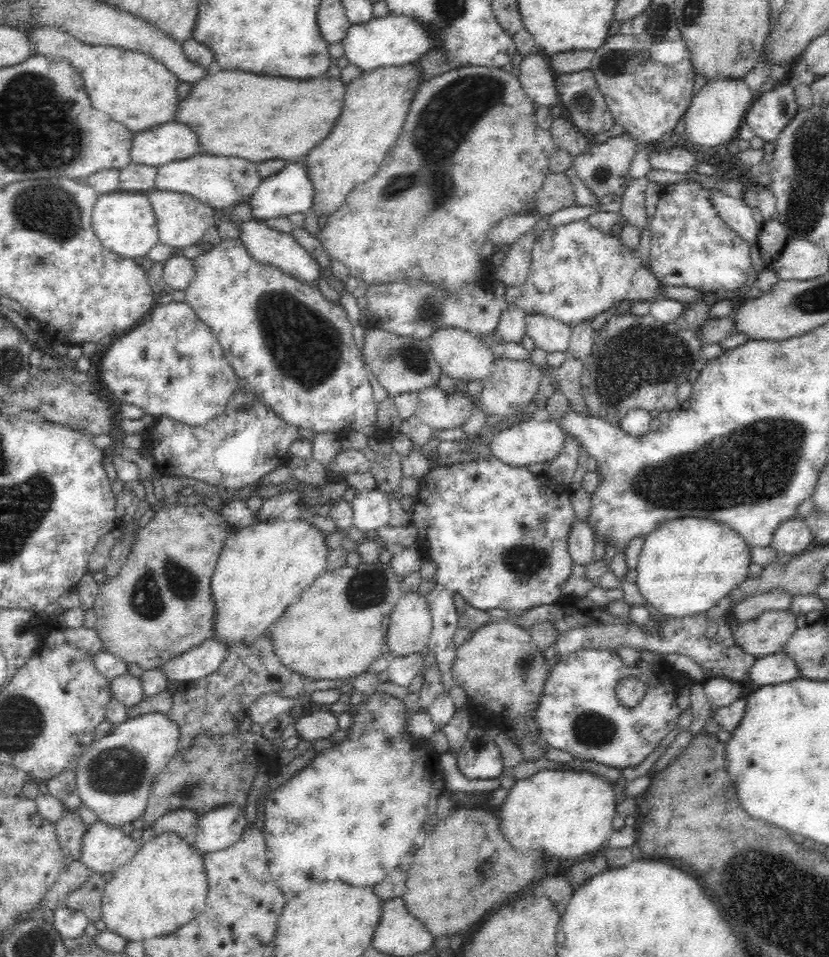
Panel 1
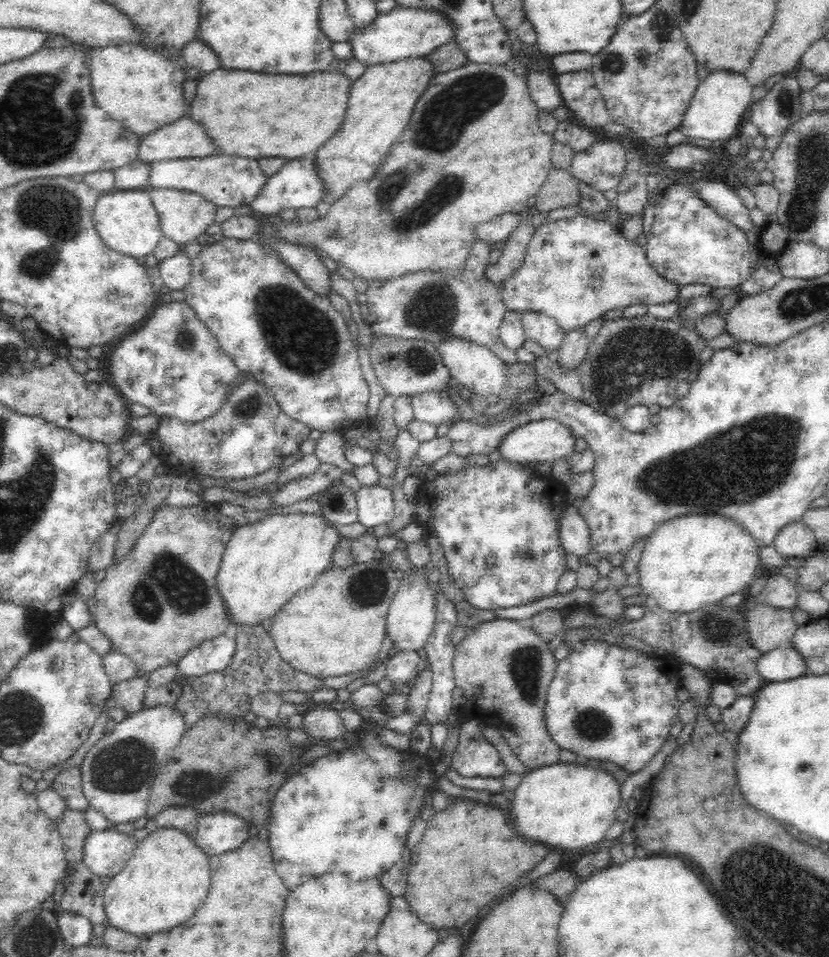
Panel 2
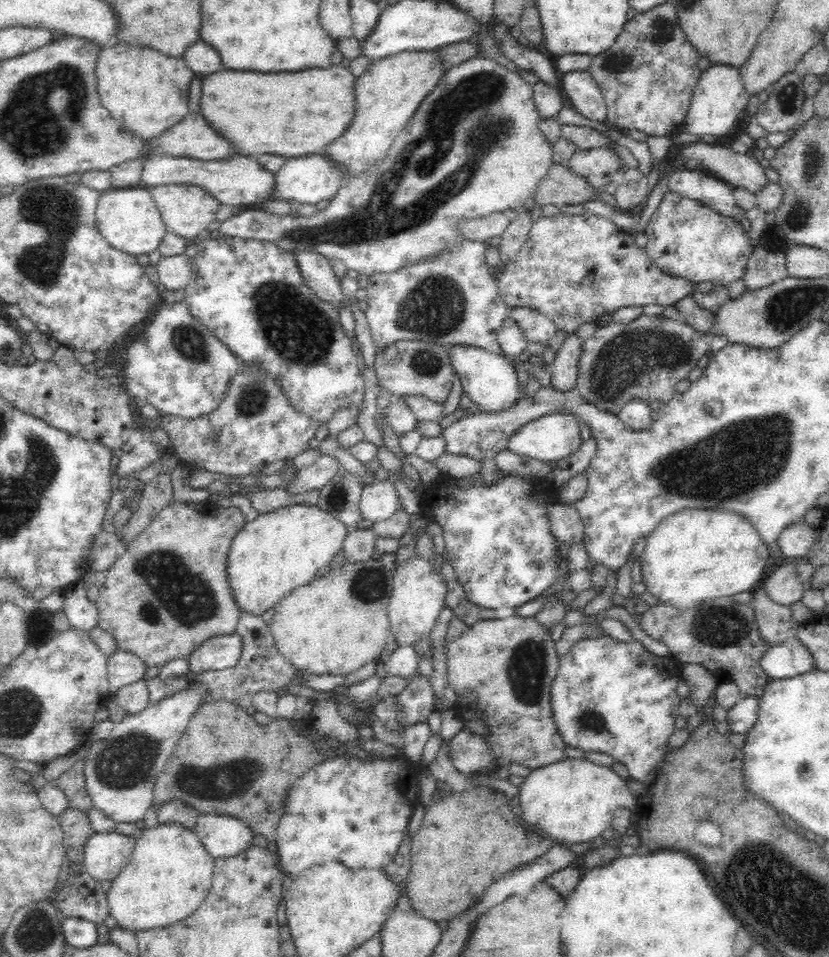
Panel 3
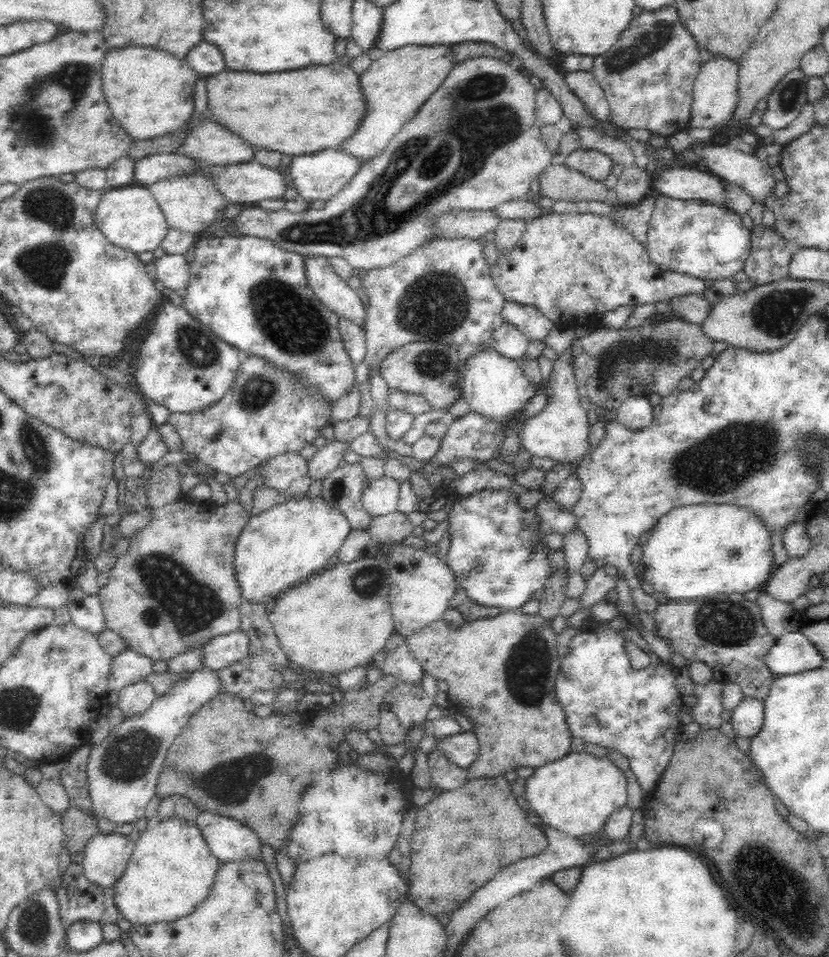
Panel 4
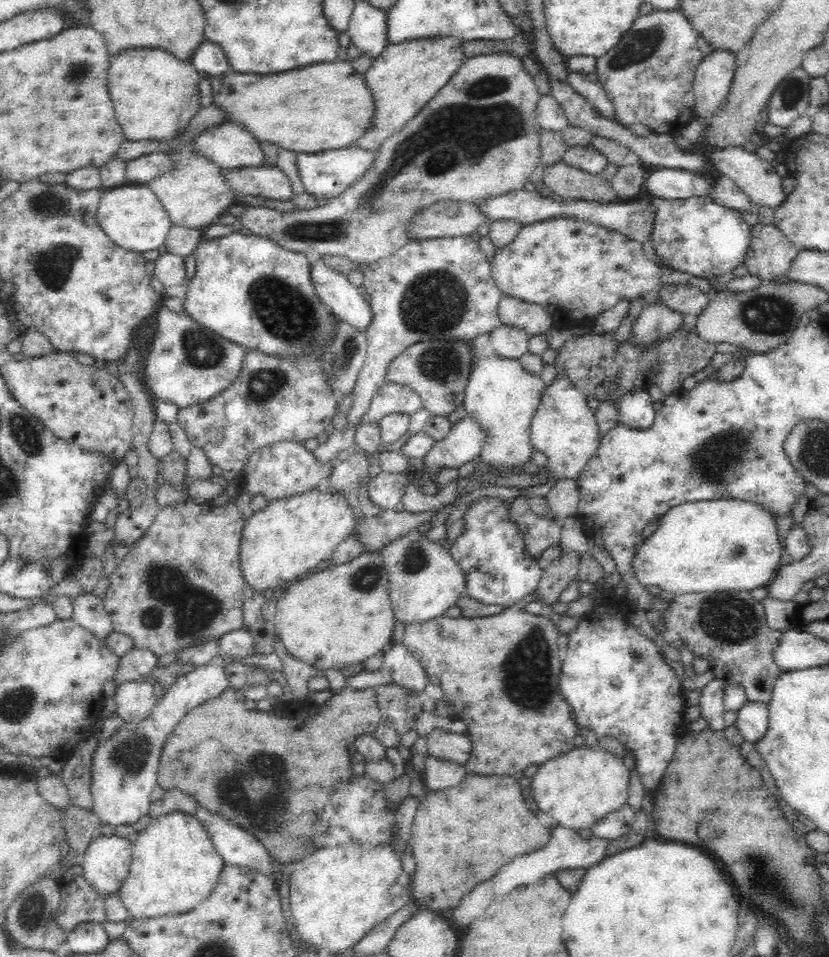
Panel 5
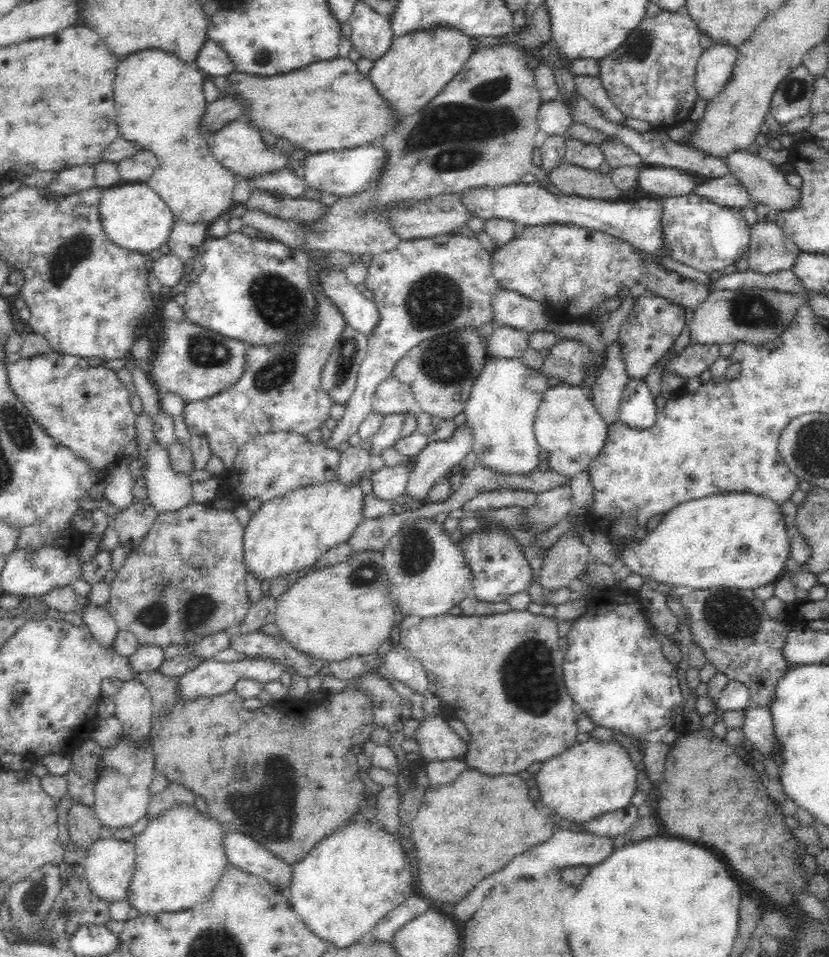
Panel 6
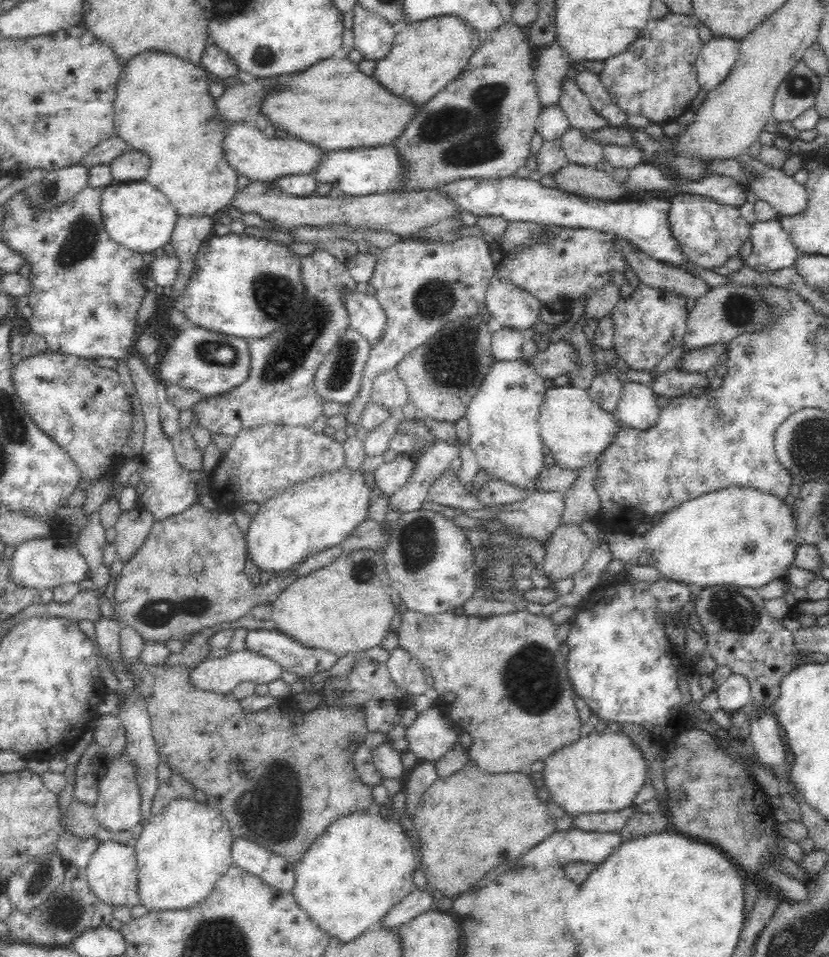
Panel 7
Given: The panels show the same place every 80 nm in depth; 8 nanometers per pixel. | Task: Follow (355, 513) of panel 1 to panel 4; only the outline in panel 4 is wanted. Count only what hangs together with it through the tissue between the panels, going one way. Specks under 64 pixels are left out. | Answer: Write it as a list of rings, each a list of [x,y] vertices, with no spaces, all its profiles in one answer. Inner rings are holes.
[[[386,476],[369,481],[361,494],[361,501],[371,517],[384,516],[397,510],[400,482]]]

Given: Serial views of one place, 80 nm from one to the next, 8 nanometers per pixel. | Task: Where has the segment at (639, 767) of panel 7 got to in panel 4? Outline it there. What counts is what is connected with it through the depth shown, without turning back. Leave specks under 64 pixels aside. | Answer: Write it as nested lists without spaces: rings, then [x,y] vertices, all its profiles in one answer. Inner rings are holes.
[[[583,750],[534,769],[524,788],[527,806],[537,822],[581,841],[583,837],[601,834],[610,814],[628,804],[624,773],[608,758],[596,758]]]

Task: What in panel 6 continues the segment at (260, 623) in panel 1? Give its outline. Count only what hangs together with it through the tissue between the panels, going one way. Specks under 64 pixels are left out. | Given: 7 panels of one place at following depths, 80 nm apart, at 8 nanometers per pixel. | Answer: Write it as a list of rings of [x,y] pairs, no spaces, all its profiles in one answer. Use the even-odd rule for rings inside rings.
[[[335,478],[318,484],[306,485],[287,492],[284,496],[266,501],[251,514],[249,523],[244,527],[243,560],[246,572],[250,572],[260,583],[274,580],[296,572],[307,572],[322,556],[326,556],[332,547],[347,542],[354,529],[364,518],[362,514],[362,496],[366,489],[365,481],[344,485]]]

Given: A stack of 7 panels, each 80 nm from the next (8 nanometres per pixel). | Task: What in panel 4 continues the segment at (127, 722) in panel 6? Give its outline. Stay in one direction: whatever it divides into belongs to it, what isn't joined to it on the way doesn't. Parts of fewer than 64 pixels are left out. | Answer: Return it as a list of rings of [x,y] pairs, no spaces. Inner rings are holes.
[[[141,680],[121,688],[117,706],[125,717],[138,716],[148,710],[156,698],[152,685]]]

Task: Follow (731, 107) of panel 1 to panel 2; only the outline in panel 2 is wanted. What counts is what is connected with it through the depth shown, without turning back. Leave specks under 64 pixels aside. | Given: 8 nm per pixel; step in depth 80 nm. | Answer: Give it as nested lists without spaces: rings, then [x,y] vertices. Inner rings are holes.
[[[721,69],[711,72],[694,92],[681,123],[683,134],[688,140],[704,139],[712,143],[728,141],[734,136],[739,136],[738,126],[742,124],[742,116],[753,104],[752,89],[753,87],[746,81],[743,74]]]

